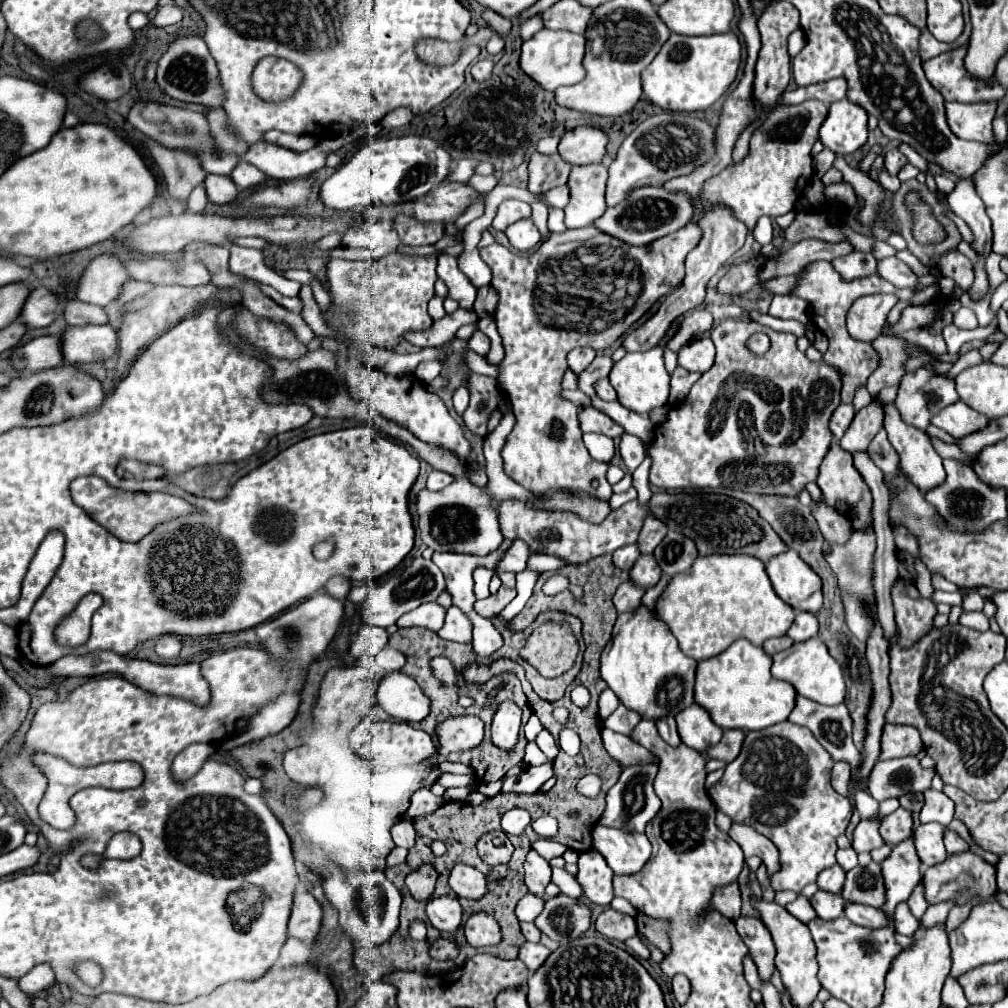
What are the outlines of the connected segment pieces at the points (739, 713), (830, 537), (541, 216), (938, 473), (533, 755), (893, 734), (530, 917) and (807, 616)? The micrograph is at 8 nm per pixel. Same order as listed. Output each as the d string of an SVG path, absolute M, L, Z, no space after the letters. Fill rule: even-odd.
M738 639L724 653L698 663L694 701L704 707L722 729L754 731L776 725L788 719L796 701L796 691L788 681L774 679L770 675L770 665L772 659L764 655L762 647L752 645L748 639Z
M818 503L814 507L814 517L816 517L820 531L828 543L834 543L834 545L848 543L848 539L852 535L852 525L848 523L848 519L844 515L834 511L826 503Z
M532 203L532 221L534 221L534 225L540 229L540 233L542 233L542 241L546 241L548 237L550 237L550 231L548 231L548 227L546 227L546 219L548 219L548 207L546 205L542 205L542 203Z
M886 403L884 405L884 411L886 411L886 417L884 417L884 429L888 431L888 439L890 443L894 445L894 449L898 451L900 455L900 469L904 471L904 475L916 483L916 487L920 491L932 491L936 487L940 487L944 481L946 481L946 471L942 467L942 457L934 451L928 435L920 429L914 429L914 427L908 427L902 419L900 419L900 413L896 411L894 403Z
M528 743L524 763L526 765L544 765L544 763L548 763L548 759L546 759L546 755L542 755L542 751L536 743Z
M886 723L882 731L882 757L896 759L906 755L918 755L922 751L922 739L916 727L912 725L894 725Z
M530 893L524 895L524 897L520 899L520 903L516 905L516 917L518 917L518 921L528 921L528 923L532 923L532 921L540 915L542 905L544 905L542 899L538 899L538 897L530 895Z
M798 613L792 627L788 629L788 637L792 641L806 641L810 637L814 637L818 633L818 623L816 623L816 615L812 613Z

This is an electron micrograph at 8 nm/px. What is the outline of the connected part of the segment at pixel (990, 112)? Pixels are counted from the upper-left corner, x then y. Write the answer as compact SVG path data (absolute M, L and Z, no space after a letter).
M996 101L990 103L946 103L948 125L954 135L968 141L978 141L986 145L1004 145L992 131L992 119L996 115Z

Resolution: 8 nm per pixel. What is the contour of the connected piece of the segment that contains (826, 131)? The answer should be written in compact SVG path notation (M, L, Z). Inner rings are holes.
M848 99L830 105L828 117L820 127L820 141L836 155L848 155L860 149L868 139L868 115Z

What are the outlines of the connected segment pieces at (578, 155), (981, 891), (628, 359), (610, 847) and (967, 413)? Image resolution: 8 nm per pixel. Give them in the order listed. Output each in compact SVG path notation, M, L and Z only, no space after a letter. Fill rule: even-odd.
M576 127L566 131L558 143L560 157L570 165L600 163L606 153L608 137L596 127Z
M972 851L948 855L944 863L928 867L924 871L924 889L926 889L926 901L930 905L946 901L946 899L956 899L956 903L966 903L974 895L980 895L982 899L990 899L992 893L996 893L996 867L984 861L980 855Z
M654 347L642 353L628 353L624 359L614 363L610 371L610 383L618 393L620 405L624 405L626 409L646 415L652 409L662 407L668 401L668 391L670 391L670 375L664 369L662 347Z
M594 827L594 849L600 851L614 875L638 873L650 857L650 841L646 835L632 835L612 827Z
M956 401L956 403L944 407L940 411L940 415L932 417L932 425L948 431L952 437L964 437L968 433L974 433L980 427L984 427L986 423L988 423L988 419L984 419L984 415L972 411L962 401Z

